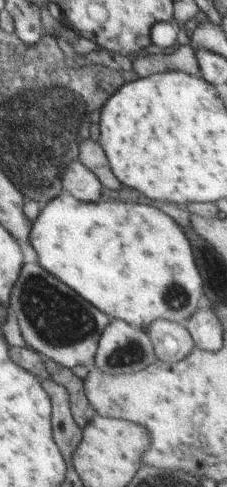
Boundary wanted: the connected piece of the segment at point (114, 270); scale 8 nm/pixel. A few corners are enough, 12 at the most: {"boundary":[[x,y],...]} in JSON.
{"boundary":[[63,192],[30,244],[111,319],[186,324],[189,240],[147,204]]}

